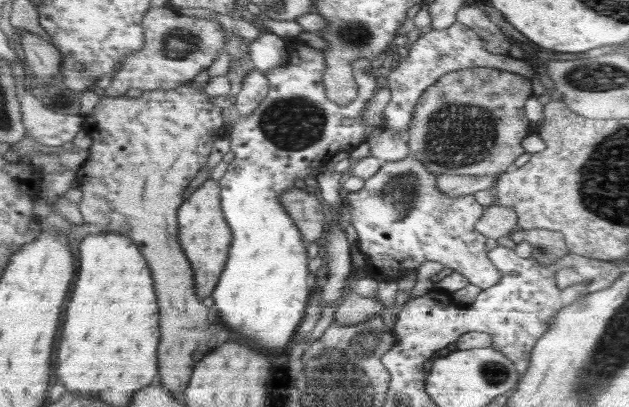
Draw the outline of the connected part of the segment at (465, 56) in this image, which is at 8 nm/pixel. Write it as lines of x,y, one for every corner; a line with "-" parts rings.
457,21
447,29
439,29
439,31
433,29
420,35
419,39
408,47
408,51
407,58
393,67
391,73
386,77
391,99
383,110
384,121
380,125
381,128
389,128
401,134
408,133
413,110
421,94
445,74
481,66
510,71
528,78
533,78
533,73
535,73
533,67
525,59
515,59
509,54
489,53
483,46
483,38
476,31

